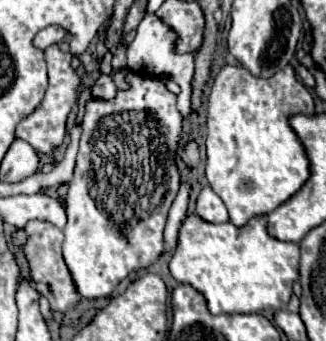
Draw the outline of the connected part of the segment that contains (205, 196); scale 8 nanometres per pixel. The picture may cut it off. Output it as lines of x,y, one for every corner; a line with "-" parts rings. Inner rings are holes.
205,187
199,193
195,213
197,213
199,219
203,219
207,223
225,223
225,221
229,221
229,215
227,215
227,209
225,209
223,201
209,187

